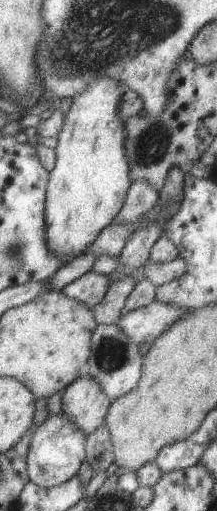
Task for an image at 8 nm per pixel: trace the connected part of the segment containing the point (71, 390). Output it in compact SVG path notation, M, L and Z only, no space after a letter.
M83 373L65 387L61 397L61 414L64 419L72 421L84 437L88 437L104 423L110 401L100 391L98 383Z

